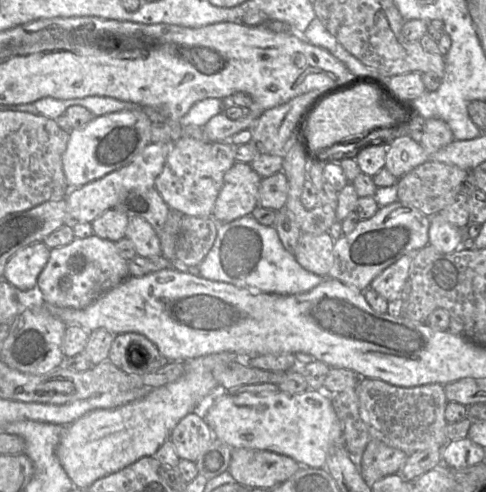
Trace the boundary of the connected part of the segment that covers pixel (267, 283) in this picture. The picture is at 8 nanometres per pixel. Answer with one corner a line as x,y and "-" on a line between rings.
244,216
228,223
219,223
214,244
197,267
171,261
171,268
192,275
200,275
211,281
221,281
251,292
294,295
308,292
327,277
318,276
304,269
287,252
273,226
264,226
251,216

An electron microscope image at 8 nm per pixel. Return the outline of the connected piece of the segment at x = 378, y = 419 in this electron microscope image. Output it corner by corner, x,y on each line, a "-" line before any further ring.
361,378
356,386
360,409
366,418
370,438
398,448
407,455
428,448
442,449
448,442
445,434
445,408
448,400
439,383
400,387
380,379

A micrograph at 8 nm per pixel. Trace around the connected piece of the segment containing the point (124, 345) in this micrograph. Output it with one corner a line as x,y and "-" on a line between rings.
137,332
116,335
108,359
127,374
140,376
156,371
169,362
151,340

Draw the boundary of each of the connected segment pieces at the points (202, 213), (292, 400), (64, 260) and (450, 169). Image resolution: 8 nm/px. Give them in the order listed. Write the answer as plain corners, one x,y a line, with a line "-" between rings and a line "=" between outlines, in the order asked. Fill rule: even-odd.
183,137
171,145
155,189
172,211
200,218
211,217
222,189
225,173
236,163
237,145
231,142
202,142
=
220,389
204,420
215,438
232,449
258,449
283,454
302,467
325,467
333,446
343,442
342,423
330,395
322,390
308,389
296,394
277,391
270,395
256,395
=
93,234
51,249
48,262
38,276
38,297
59,307
83,309
89,306
130,276
128,260
119,254
115,243
=
427,161
398,179
398,201
432,217
453,203
469,171
442,162

